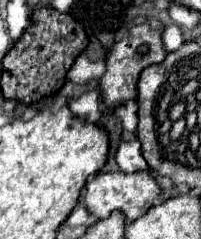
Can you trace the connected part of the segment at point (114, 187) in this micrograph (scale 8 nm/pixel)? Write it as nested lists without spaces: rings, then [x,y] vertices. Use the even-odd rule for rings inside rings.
[[[102,172],[92,176],[86,182],[86,196],[84,196],[84,204],[88,208],[88,212],[92,216],[96,216],[98,220],[104,220],[110,216],[112,210],[120,210],[126,218],[126,222],[132,222],[136,218],[140,218],[142,214],[148,212],[148,208],[152,206],[154,198],[160,194],[158,184],[154,182],[154,178],[148,172],[134,172],[134,174],[124,174],[124,172]]]

